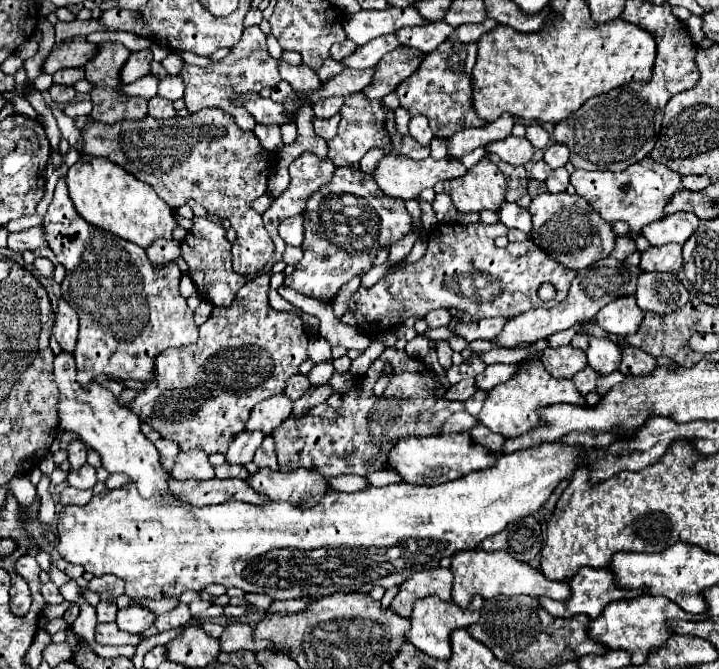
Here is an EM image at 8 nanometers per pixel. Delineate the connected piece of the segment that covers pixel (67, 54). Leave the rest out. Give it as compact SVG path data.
M81 39L55 43L49 57L43 63L43 73L55 75L67 67L83 67L97 53L97 45Z

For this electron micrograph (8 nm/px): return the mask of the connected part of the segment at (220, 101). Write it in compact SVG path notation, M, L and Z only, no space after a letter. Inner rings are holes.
M249 27L247 33L243 35L243 39L221 61L215 61L207 67L195 67L195 65L183 63L179 77L185 83L183 101L185 101L185 109L189 113L197 113L205 107L217 107L217 109L229 113L235 119L237 127L245 129L245 131L253 131L255 121L245 109L233 107L229 103L229 97L233 97L237 93L247 93L247 91L259 93L263 87L275 87L281 81L279 71L277 71L277 61L269 55L267 43L265 43L265 33L259 27Z

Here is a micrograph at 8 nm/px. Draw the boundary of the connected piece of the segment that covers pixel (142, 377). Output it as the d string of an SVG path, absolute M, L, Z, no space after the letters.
M59 177L57 181L55 197L49 205L47 215L43 217L43 231L49 249L65 267L65 279L61 281L61 297L69 301L69 305L79 315L79 339L75 349L75 361L77 381L81 383L81 387L89 387L95 375L109 375L119 379L135 377L143 383L151 381L157 353L169 347L185 347L197 341L197 325L193 321L193 311L179 295L179 267L171 263L163 269L155 269L147 259L145 249L121 237L113 237L113 233L105 233L103 229L89 225L79 213L75 213L75 205L69 197L67 183L63 177Z

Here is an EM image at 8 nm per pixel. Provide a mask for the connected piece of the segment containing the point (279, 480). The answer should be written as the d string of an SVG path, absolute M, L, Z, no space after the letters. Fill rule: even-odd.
M259 469L257 473L249 475L247 481L251 483L253 491L265 493L271 501L289 501L301 505L315 505L329 489L325 477L309 469L297 469L293 473Z

